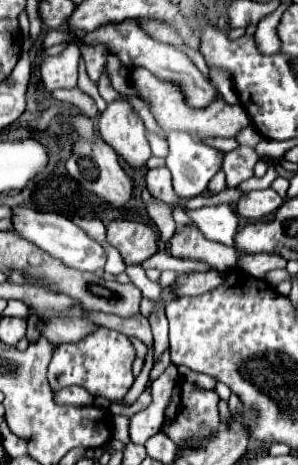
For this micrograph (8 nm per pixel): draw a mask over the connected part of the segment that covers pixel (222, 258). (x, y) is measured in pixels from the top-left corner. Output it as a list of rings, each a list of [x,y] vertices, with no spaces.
[[[196,225],[178,231],[170,243],[172,255],[178,259],[204,261],[221,272],[226,272],[237,264],[238,253],[235,248],[206,239]]]

